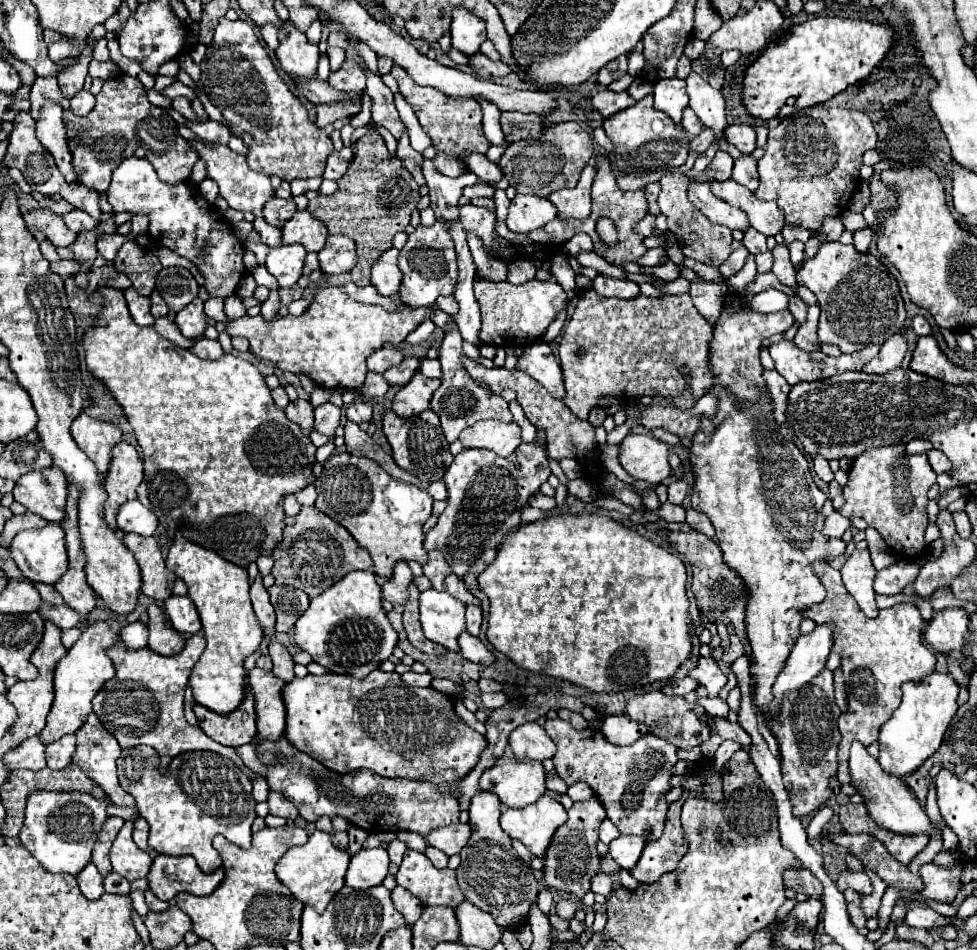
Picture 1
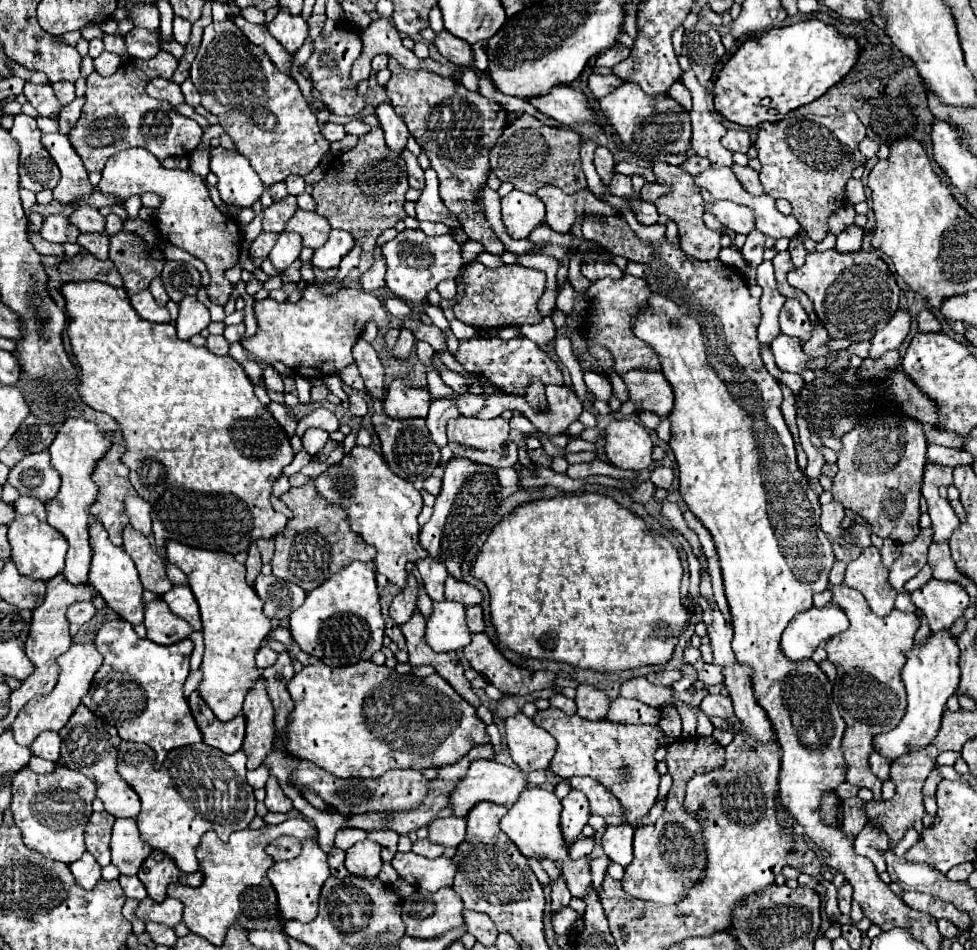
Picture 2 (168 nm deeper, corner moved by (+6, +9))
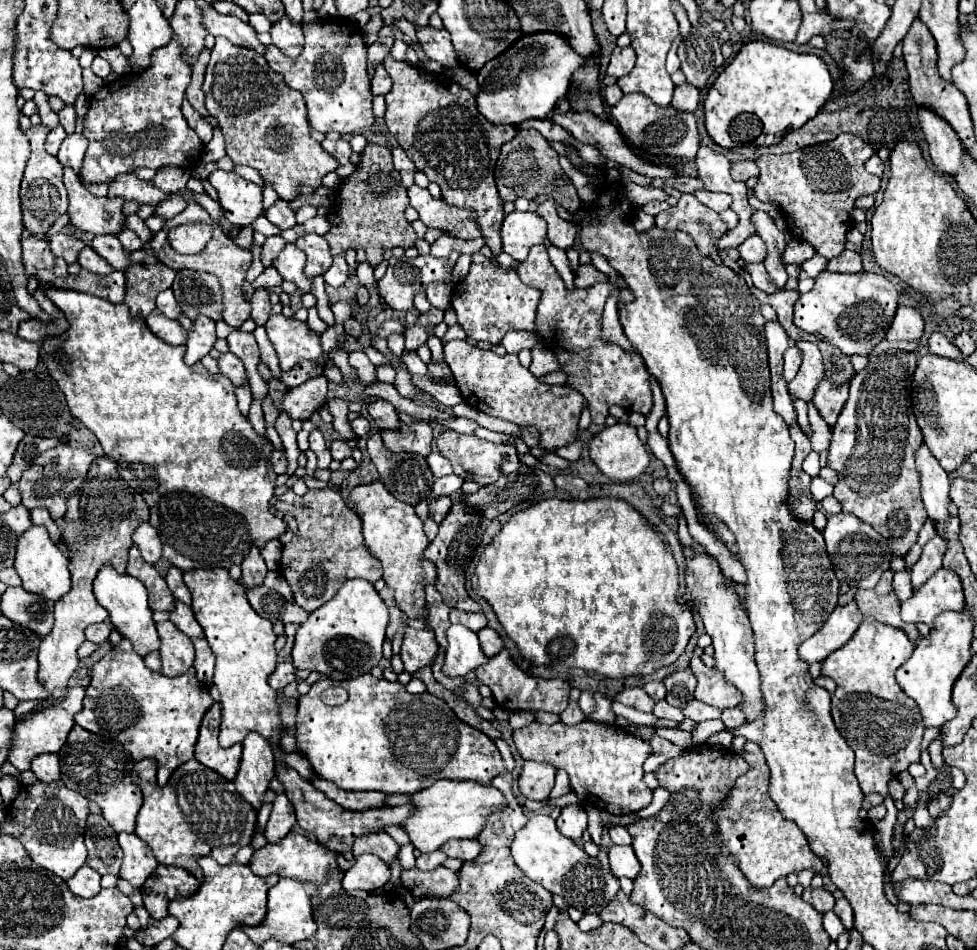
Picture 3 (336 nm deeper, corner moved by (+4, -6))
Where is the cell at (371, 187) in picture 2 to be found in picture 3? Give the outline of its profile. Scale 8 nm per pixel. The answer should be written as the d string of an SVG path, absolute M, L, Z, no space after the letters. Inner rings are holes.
M369 142L363 150L359 170L355 170L339 188L337 216L341 218L341 224L331 226L331 230L325 234L325 240L331 248L331 256L345 254L349 248L363 248L367 252L367 262L371 266L377 266L383 260L383 252L387 248L415 246L417 234L405 218L407 206L407 188L401 184L401 176L393 168L391 150Z

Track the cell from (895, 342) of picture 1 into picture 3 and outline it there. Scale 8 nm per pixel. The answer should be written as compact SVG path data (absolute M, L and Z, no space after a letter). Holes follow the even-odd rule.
M899 306L893 324L887 330L887 340L919 340L923 334L923 318L917 308Z

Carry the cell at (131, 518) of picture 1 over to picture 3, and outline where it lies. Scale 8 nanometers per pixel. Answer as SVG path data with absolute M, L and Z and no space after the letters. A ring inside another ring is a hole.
M143 522L143 524L137 528L137 532L133 534L133 542L135 542L137 548L141 550L145 562L155 564L155 562L161 560L161 540L159 540L157 530L155 530L149 522Z

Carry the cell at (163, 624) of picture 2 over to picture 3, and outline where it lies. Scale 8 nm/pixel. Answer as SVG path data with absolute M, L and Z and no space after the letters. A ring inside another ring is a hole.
M159 622L157 632L161 638L161 660L165 676L181 676L193 666L195 648L189 636L185 636L175 624Z

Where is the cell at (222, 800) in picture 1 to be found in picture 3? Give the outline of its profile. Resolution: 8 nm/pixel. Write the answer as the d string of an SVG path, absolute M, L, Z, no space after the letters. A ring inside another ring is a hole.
M153 758L137 762L135 770L145 798L137 816L135 834L153 850L157 862L185 868L203 882L203 872L197 864L201 856L211 856L221 866L227 866L237 850L251 842L257 812L237 794L235 784L217 772L205 768L197 760L189 760L171 774L165 786L159 786Z

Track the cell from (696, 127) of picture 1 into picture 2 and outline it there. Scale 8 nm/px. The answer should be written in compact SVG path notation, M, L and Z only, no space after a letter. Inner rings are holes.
M677 81L677 83L671 85L669 97L675 99L679 105L683 105L683 109L689 109L689 111L691 111L691 95L689 95L689 91L683 87L681 81Z

